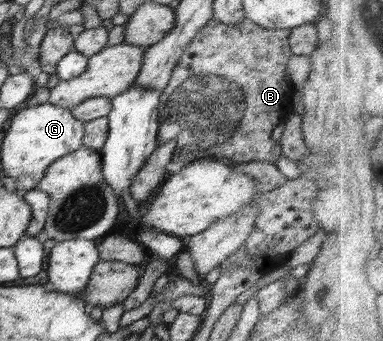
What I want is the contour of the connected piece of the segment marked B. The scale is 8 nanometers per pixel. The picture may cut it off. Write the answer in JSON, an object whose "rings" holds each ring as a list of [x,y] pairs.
{"rings":[[[211,18],[203,29],[197,32],[189,47],[184,51],[184,54],[179,58],[178,64],[173,70],[169,83],[162,89],[162,97],[159,105],[160,113],[160,128],[157,133],[157,141],[165,143],[174,141],[176,152],[173,153],[173,165],[189,165],[189,162],[199,161],[203,159],[215,159],[228,161],[230,163],[247,163],[252,161],[275,163],[276,159],[282,155],[280,143],[273,141],[272,132],[284,119],[289,117],[293,111],[292,97],[295,89],[288,81],[286,67],[289,58],[292,56],[290,50],[289,37],[290,30],[286,29],[265,29],[260,25],[253,23],[250,19],[243,18],[235,25],[227,25]]]}

